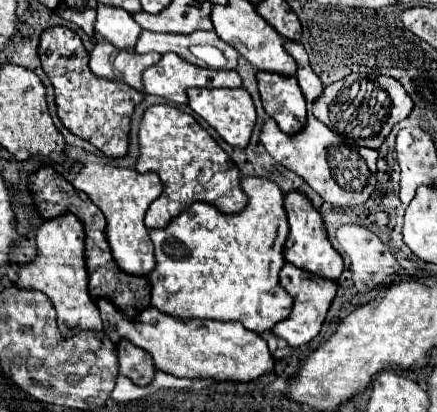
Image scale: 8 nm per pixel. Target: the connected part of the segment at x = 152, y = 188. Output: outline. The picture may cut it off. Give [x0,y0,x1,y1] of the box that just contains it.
[65,145,163,275]

